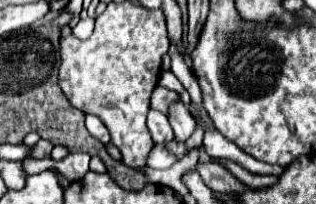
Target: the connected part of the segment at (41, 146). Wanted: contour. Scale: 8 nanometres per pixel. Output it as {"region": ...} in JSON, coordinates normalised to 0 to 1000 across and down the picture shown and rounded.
{"region":[[[127,681],[108,716],[98,765],[111,779],[136,779],[158,765],[168,706],[149,686]]]}

